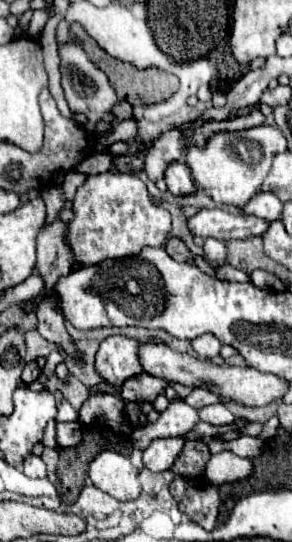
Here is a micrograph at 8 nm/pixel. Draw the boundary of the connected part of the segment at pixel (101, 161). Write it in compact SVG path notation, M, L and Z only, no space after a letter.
M92 153L88 155L78 167L74 167L76 173L84 173L84 175L96 175L96 173L106 173L112 165L112 157L110 155L102 155L102 153Z

